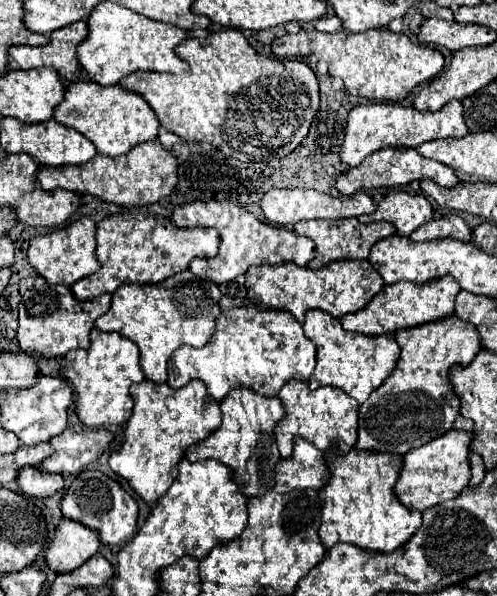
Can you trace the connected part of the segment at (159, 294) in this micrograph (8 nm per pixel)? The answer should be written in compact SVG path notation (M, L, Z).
M185 269L157 285L121 285L113 293L109 311L95 323L99 331L115 331L135 341L141 351L139 363L145 377L155 383L163 383L167 381L167 361L171 353L183 345L205 345L213 335L219 315L219 287L213 285L213 281L193 277L193 273Z

